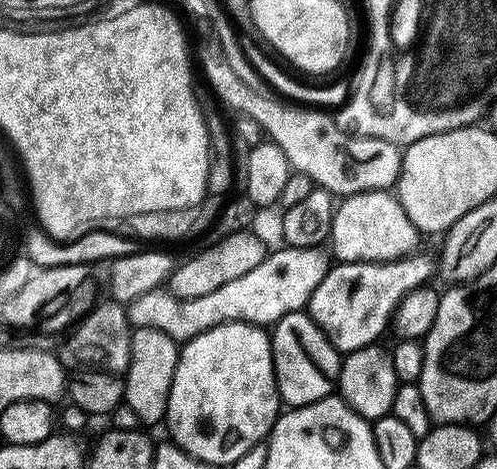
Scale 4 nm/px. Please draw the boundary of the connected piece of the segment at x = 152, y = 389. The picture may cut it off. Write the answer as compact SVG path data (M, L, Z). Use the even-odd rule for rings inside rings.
M136 326L132 329L131 356L123 383L123 400L129 408L133 408L133 412L137 412L140 423L162 423L166 419L180 349L180 343L155 326Z

